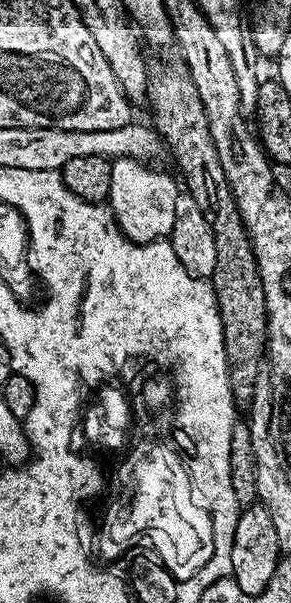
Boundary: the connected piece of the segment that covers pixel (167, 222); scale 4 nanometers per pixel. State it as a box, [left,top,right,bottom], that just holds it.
[106,158,181,244]

